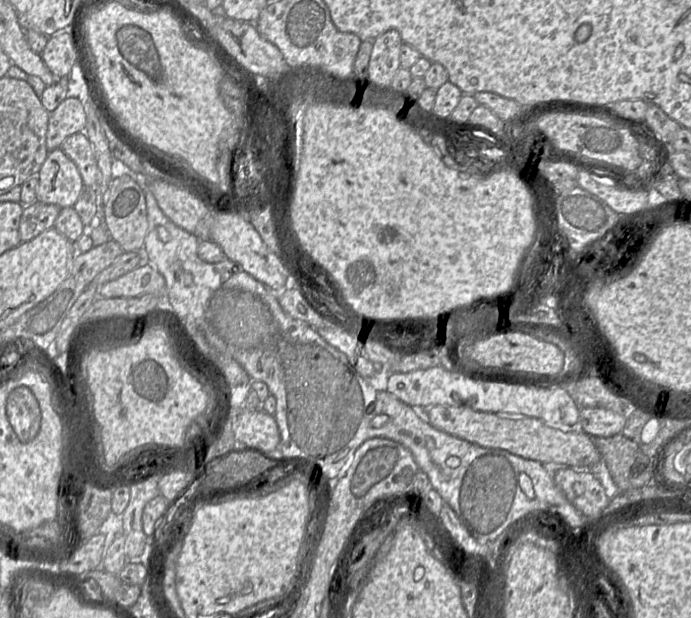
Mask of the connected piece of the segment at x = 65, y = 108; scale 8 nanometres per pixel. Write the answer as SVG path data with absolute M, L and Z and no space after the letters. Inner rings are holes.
M66 98L49 115L46 134L48 151L60 148L70 135L84 130L86 114L82 103L77 98Z

